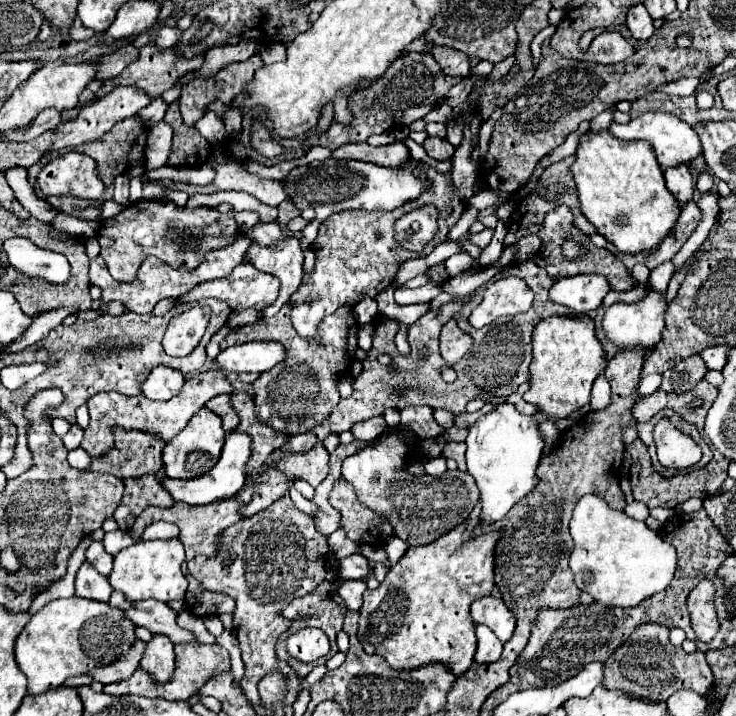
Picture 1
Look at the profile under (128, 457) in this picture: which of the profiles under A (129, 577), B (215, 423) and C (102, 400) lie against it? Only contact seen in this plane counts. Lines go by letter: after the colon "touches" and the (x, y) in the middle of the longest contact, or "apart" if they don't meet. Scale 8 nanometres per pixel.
A: apart
B: touches (161, 455)
C: touches (129, 430)

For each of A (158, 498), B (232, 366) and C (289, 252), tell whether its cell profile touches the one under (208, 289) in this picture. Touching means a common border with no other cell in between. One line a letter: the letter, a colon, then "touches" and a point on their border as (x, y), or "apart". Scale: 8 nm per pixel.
A: apart
B: apart
C: touches (269, 274)

